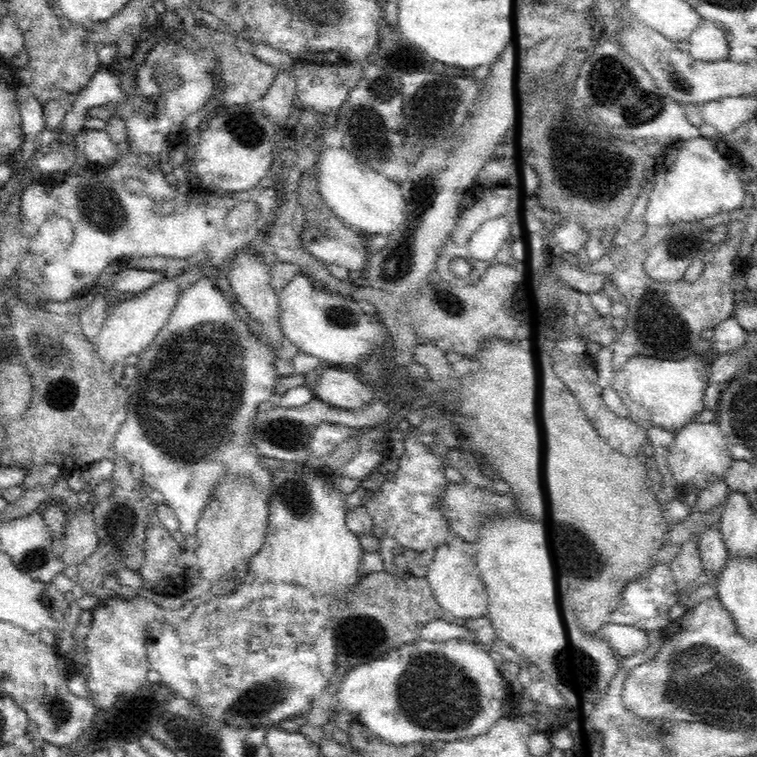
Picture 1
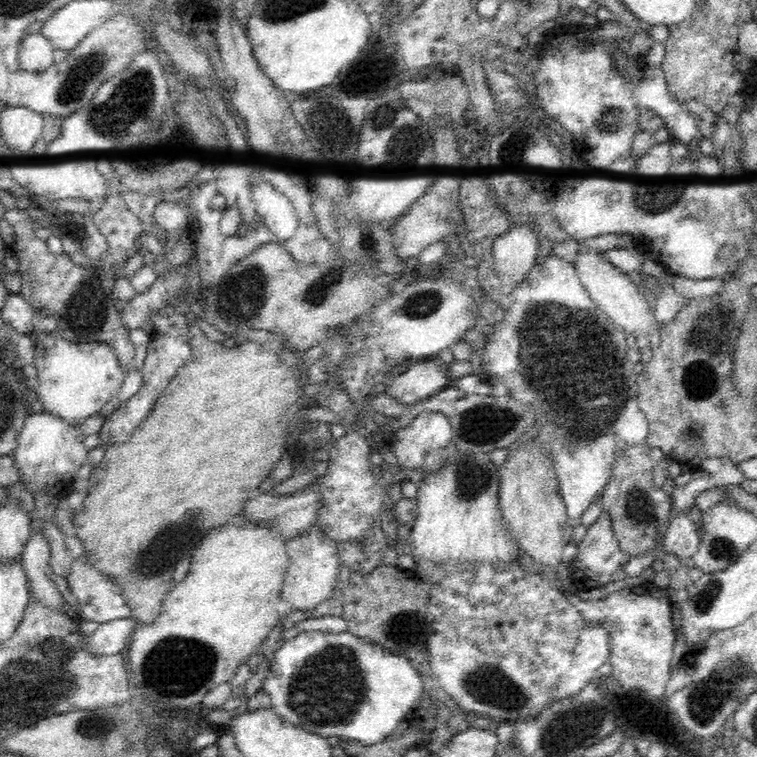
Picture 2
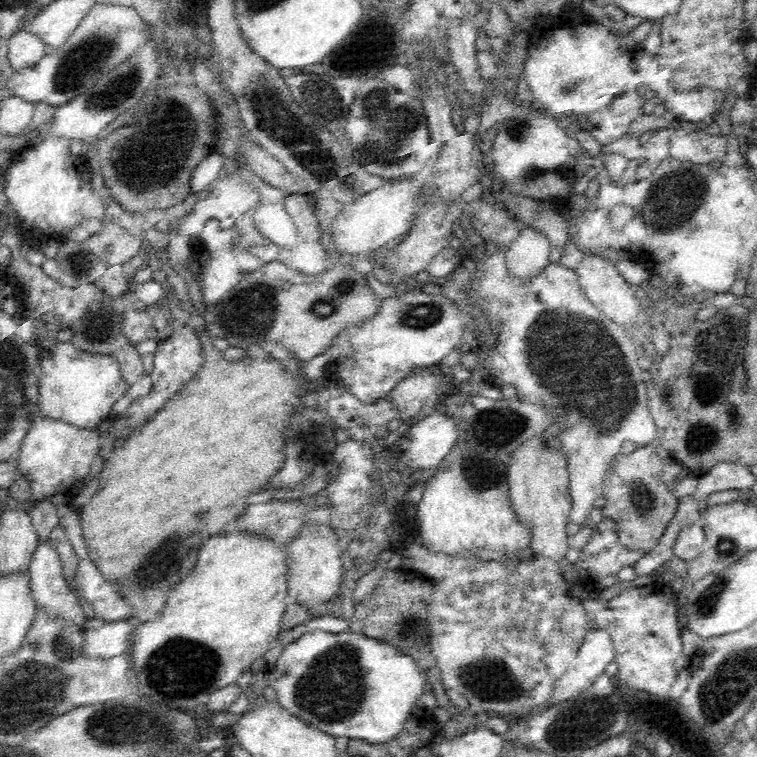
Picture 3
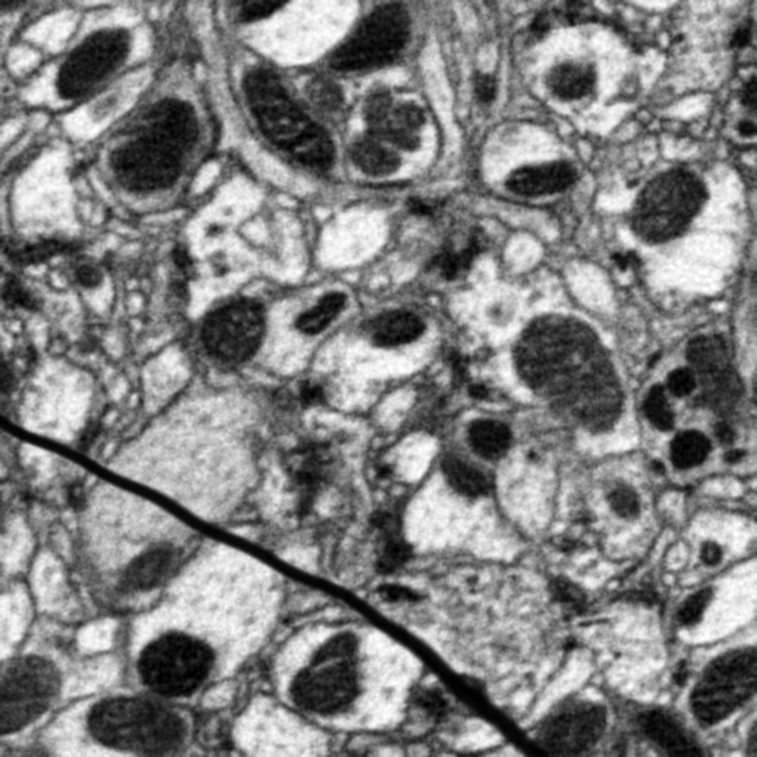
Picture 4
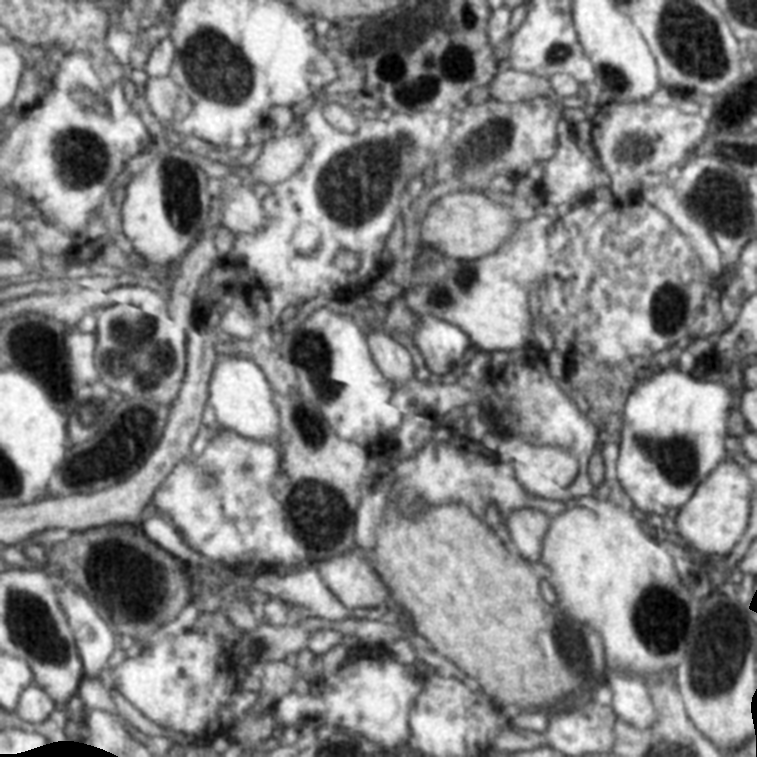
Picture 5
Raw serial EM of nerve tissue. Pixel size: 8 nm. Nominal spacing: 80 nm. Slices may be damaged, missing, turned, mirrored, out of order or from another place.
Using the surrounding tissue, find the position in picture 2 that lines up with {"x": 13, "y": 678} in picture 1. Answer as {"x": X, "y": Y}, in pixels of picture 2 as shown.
{"x": 745, "y": 673}

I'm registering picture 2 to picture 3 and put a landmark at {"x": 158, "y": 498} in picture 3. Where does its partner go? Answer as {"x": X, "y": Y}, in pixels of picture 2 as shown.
{"x": 151, "y": 496}

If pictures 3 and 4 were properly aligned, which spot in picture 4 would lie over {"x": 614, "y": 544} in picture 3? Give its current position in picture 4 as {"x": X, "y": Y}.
{"x": 599, "y": 558}

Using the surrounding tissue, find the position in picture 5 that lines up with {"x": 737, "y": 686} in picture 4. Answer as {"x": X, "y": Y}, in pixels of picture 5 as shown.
{"x": 701, "y": 38}

